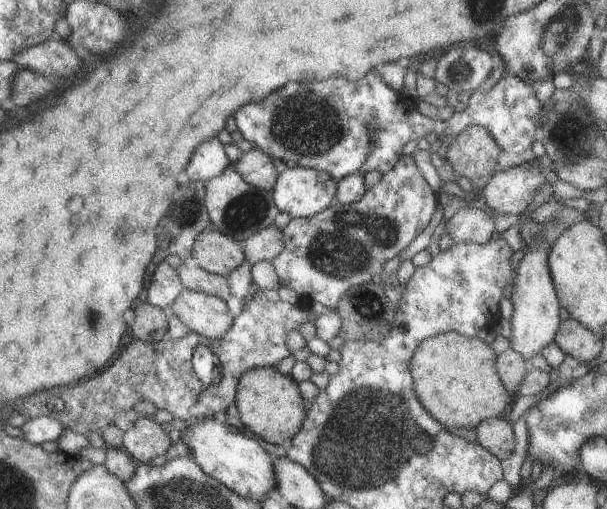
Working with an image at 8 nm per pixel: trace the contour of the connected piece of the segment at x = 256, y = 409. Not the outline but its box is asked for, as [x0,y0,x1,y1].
[233,366,307,445]

